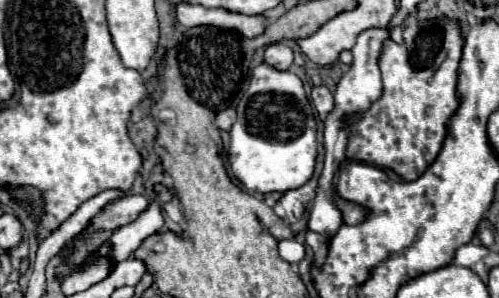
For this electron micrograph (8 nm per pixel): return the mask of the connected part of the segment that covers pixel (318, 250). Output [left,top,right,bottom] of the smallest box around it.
[305,229,328,269]

